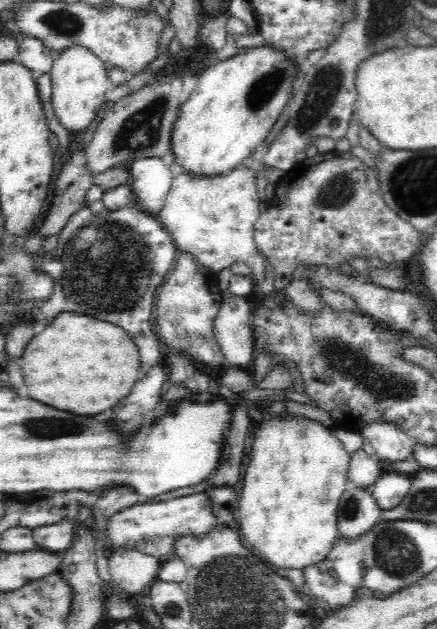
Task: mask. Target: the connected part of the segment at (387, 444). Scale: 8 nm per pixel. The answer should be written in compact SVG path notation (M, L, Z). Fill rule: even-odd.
M374 421L361 426L358 433L367 439L376 451L379 462L403 461L411 457L415 443L395 423Z

